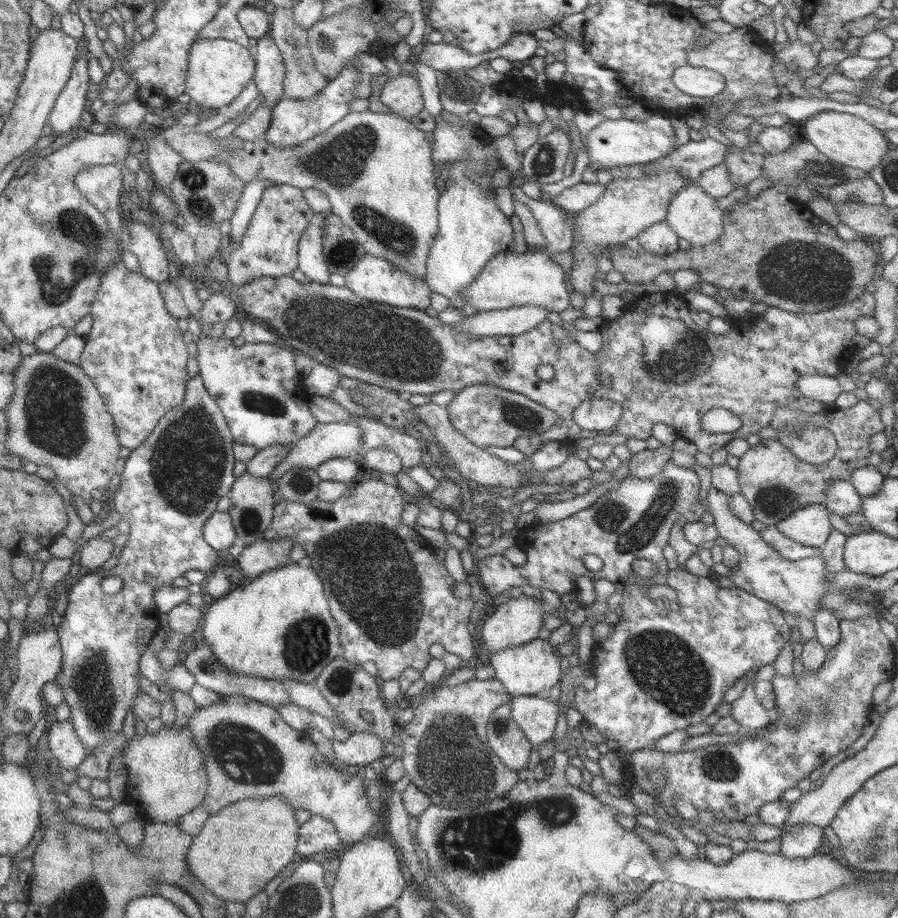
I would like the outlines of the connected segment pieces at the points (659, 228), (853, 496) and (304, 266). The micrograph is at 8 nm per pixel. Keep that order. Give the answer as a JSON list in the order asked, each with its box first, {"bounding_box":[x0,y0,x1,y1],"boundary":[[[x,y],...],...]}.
[{"bounding_box":[636,221,677,255],"boundary":[[[667,221],[653,223],[641,233],[637,234],[636,241],[643,251],[651,254],[662,255],[677,250],[677,236],[669,228]]]},{"bounding_box":[824,480,861,517],"boundary":[[[830,480],[824,495],[824,506],[830,514],[845,517],[860,512],[861,500],[847,480]]]},{"bounding_box":[296,212,329,283],"boundary":[[[329,212],[313,213],[297,243],[296,268],[311,282],[327,283],[329,272],[322,255],[321,222]]]}]

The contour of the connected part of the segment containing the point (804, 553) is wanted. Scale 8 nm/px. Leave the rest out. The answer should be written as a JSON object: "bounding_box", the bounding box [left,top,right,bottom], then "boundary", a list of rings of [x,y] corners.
{"bounding_box":[760,526,819,562],"boundary":[[[767,526],[760,531],[760,538],[765,545],[769,545],[782,560],[794,562],[802,559],[811,559],[819,555],[818,548],[796,544],[786,537],[779,535],[774,526]]]}

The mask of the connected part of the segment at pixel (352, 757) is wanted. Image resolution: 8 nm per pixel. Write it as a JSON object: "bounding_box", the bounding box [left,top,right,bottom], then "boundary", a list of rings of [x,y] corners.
{"bounding_box":[332,733,383,766],"boundary":[[[350,733],[343,741],[333,741],[332,750],[336,762],[346,766],[362,766],[366,764],[376,765],[382,756],[383,739],[375,733]]]}

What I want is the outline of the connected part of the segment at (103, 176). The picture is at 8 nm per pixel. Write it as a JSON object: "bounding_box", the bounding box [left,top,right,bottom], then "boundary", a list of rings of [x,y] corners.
{"bounding_box":[73,164,122,238],"boundary":[[[120,164],[85,168],[73,176],[73,185],[105,218],[107,230],[118,238],[120,230],[119,188],[122,186]]]}

